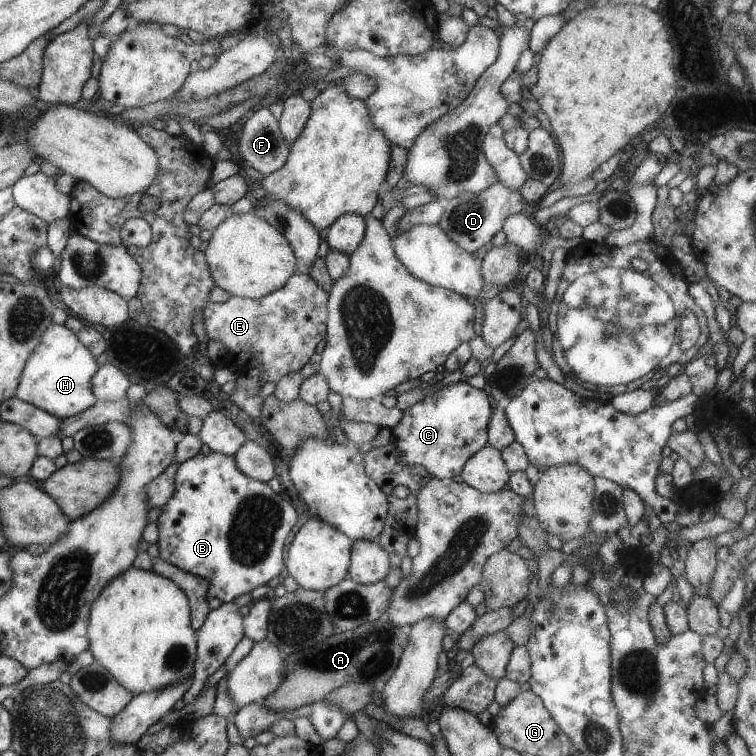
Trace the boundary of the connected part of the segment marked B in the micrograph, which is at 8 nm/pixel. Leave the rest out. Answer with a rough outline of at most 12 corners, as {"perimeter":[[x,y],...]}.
{"perimeter":[[232,455],[181,463],[159,559],[211,610],[282,572],[298,519]]}

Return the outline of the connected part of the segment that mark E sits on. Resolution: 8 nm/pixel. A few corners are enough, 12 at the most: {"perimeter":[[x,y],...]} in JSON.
{"perimeter":[[294,273],[259,299],[208,302],[209,339],[265,382],[300,371],[329,293]]}

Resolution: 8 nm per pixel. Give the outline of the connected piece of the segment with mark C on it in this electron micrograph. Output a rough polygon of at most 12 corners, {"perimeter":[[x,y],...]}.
{"perimeter":[[452,377],[391,428],[402,464],[452,479],[489,444],[493,399]]}

